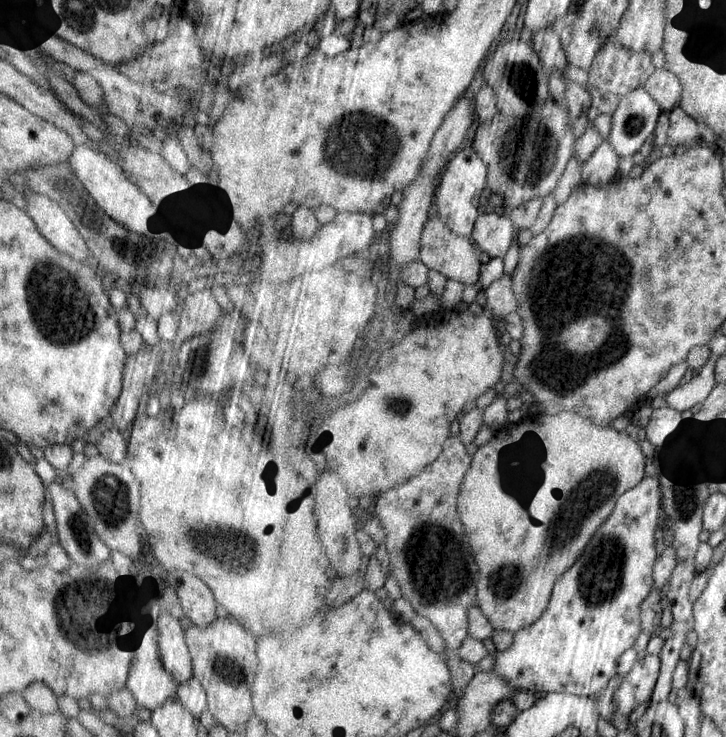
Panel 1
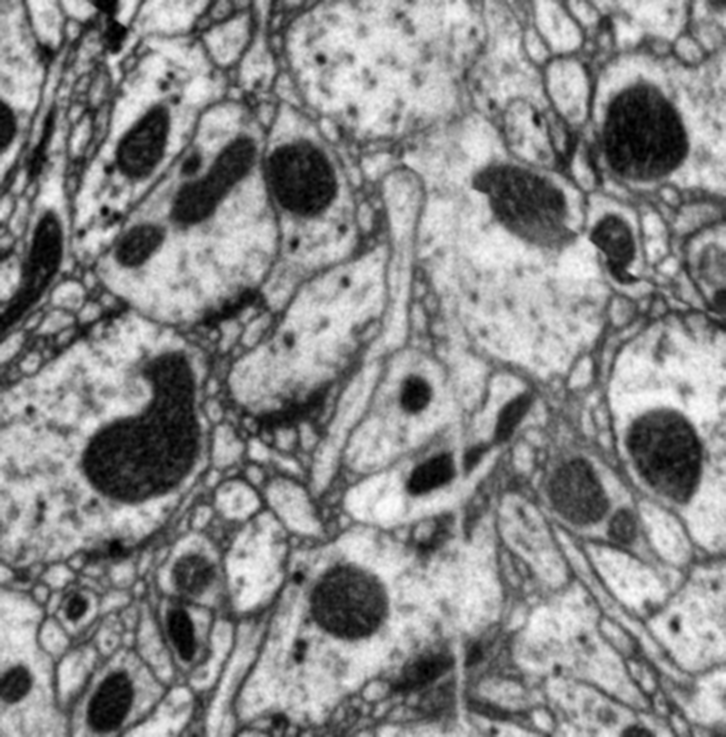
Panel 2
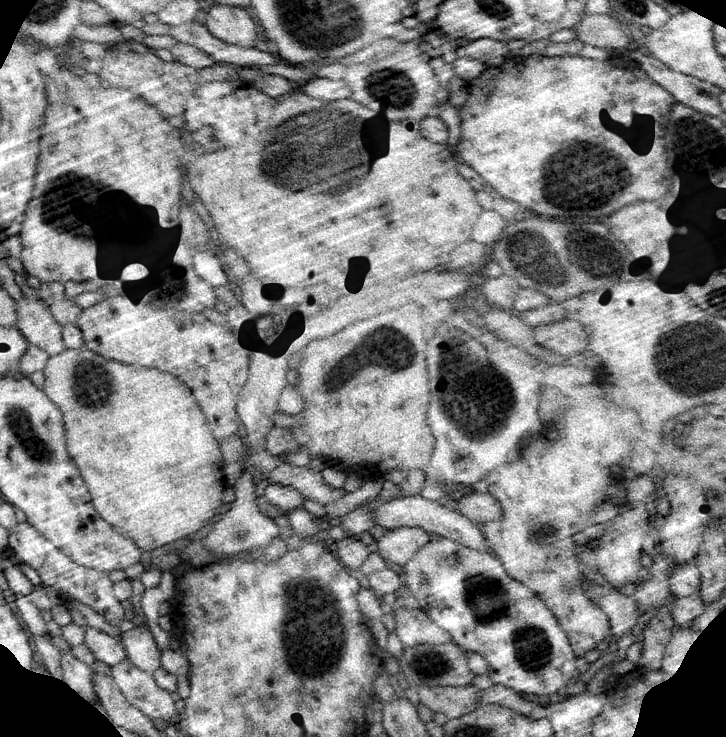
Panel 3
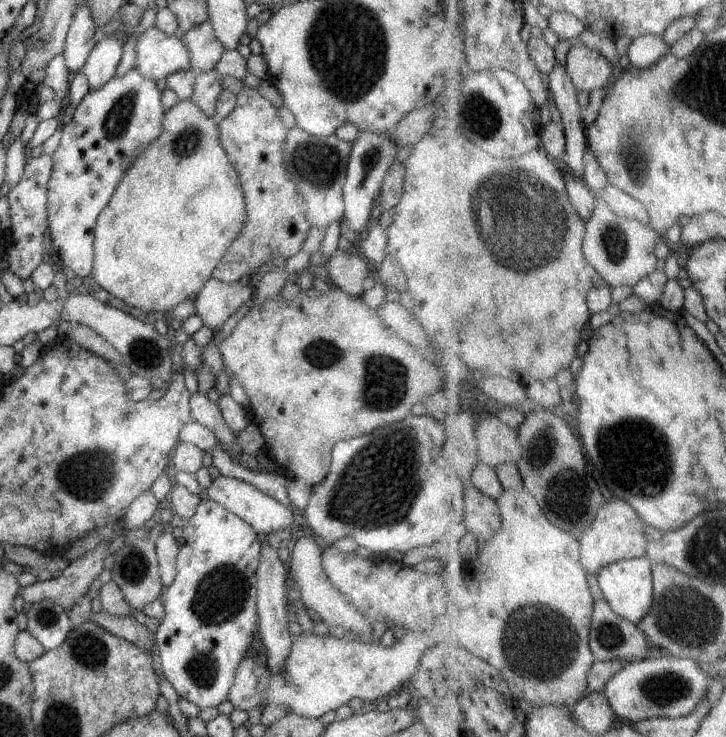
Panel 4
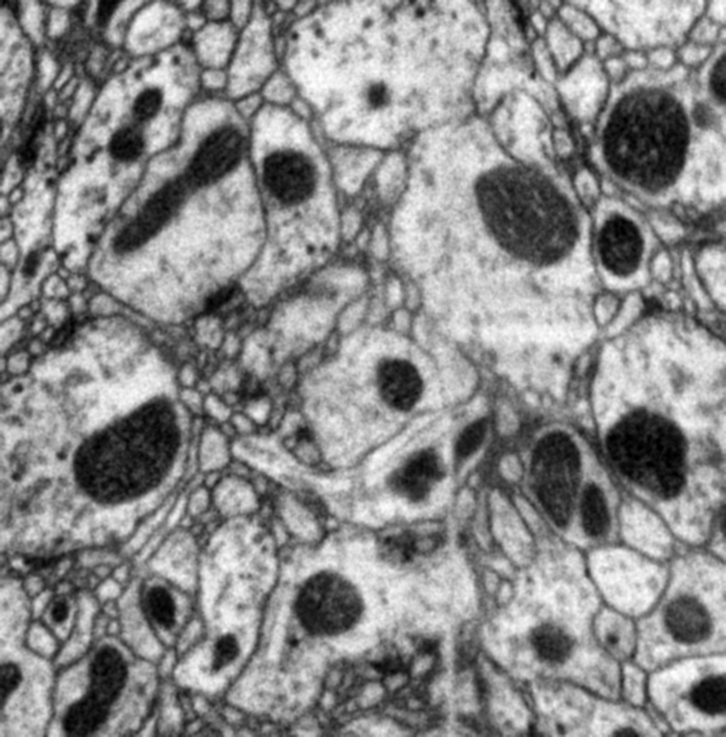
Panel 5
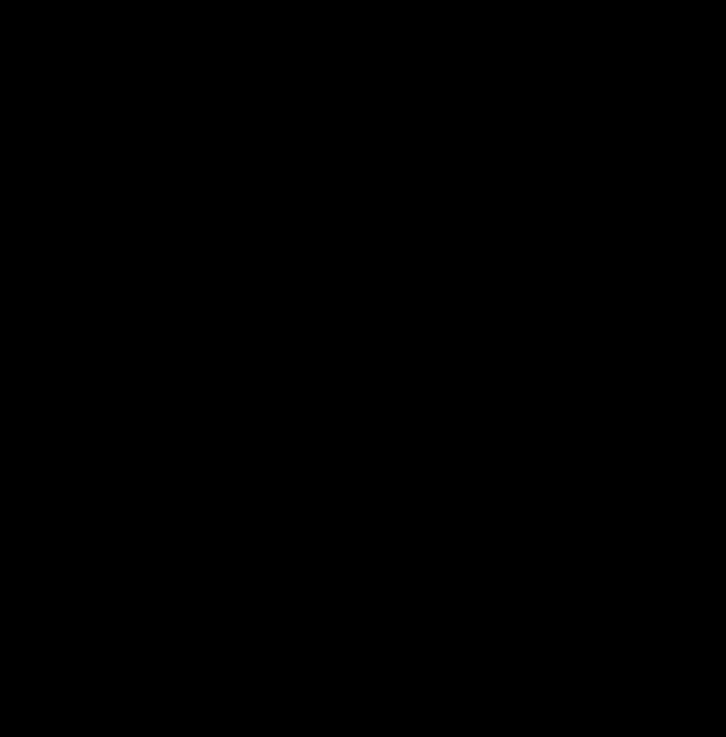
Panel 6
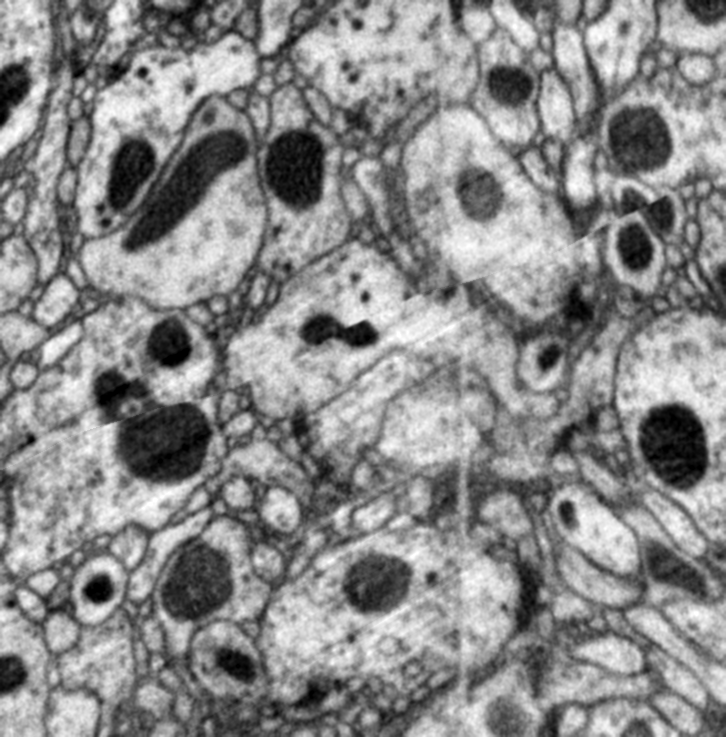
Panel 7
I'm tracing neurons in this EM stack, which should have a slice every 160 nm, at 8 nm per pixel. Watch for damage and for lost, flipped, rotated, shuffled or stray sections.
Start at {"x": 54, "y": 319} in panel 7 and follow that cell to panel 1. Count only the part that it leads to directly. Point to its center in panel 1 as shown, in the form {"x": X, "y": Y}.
{"x": 665, "y": 423}

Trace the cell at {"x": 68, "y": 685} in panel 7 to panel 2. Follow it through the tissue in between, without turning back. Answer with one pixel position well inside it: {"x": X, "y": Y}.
{"x": 106, "y": 639}

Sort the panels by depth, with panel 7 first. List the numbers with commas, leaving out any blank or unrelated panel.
7, 1, 2, 5, 3, 4

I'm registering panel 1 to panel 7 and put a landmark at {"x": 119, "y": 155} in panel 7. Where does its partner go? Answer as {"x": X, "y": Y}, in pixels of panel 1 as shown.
{"x": 609, "y": 573}

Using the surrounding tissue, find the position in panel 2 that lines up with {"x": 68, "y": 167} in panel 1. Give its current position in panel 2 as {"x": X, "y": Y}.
{"x": 654, "y": 590}

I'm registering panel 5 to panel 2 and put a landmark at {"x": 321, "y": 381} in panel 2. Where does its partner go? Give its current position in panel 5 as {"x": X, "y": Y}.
{"x": 313, "y": 377}

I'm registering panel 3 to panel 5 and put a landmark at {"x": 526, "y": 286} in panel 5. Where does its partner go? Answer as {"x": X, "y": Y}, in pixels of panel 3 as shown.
{"x": 378, "y": 186}

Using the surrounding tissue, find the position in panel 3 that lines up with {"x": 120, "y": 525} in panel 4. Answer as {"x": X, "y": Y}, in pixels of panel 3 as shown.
{"x": 368, "y": 658}

